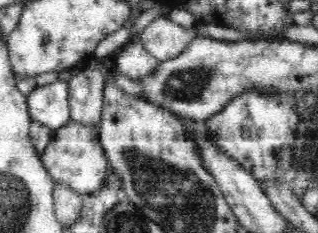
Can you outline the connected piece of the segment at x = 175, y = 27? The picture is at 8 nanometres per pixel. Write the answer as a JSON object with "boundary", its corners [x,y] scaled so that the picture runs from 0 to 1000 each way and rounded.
{"boundary":[[[503,73],[462,103],[425,167],[506,270],[566,236],[610,163],[635,163],[619,150],[613,116],[575,120],[528,73]]]}

